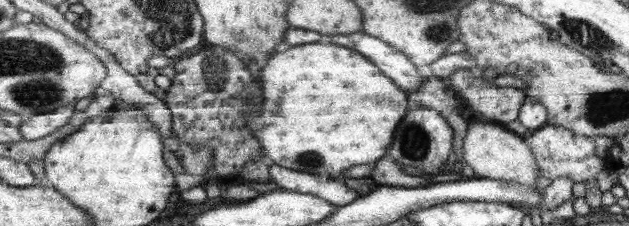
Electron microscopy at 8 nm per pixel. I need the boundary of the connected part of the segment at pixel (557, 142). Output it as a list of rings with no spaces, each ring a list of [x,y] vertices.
[[[548,124],[531,134],[531,150],[539,165],[539,176],[551,181],[570,176],[574,183],[587,185],[588,180],[595,180],[598,172],[605,169],[605,162],[598,158],[593,137],[574,134],[564,126]]]

